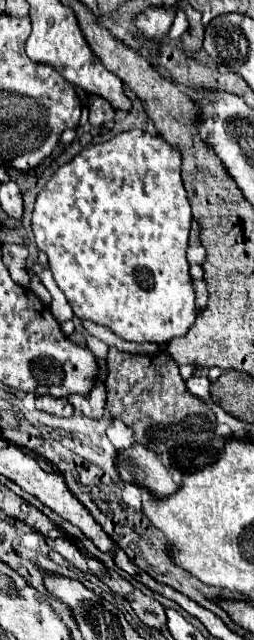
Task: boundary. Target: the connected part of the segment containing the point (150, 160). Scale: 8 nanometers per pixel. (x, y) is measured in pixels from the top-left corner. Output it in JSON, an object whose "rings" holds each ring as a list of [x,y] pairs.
{"rings":[[[127,131],[119,133],[107,143],[85,147],[79,155],[75,155],[69,163],[61,165],[49,179],[49,183],[39,191],[35,209],[33,209],[33,235],[35,243],[41,251],[49,257],[49,269],[55,277],[57,287],[65,293],[69,305],[73,307],[73,313],[81,321],[93,321],[99,325],[109,327],[115,335],[119,335],[125,341],[135,343],[169,343],[173,337],[181,337],[189,331],[189,327],[195,323],[197,309],[195,309],[195,287],[193,277],[189,273],[189,261],[187,261],[187,249],[189,249],[189,231],[191,231],[191,205],[185,195],[185,187],[181,181],[181,153],[175,145],[169,145],[161,135],[153,137],[145,131]]]}

